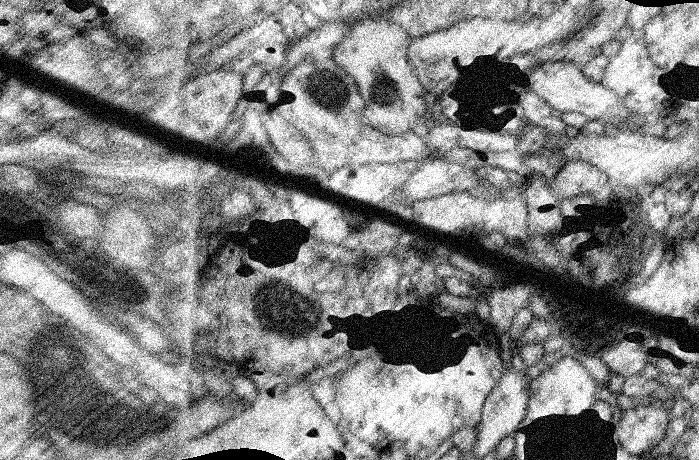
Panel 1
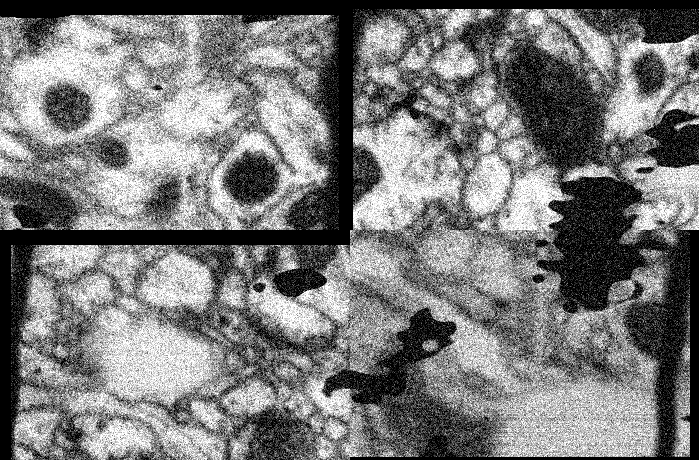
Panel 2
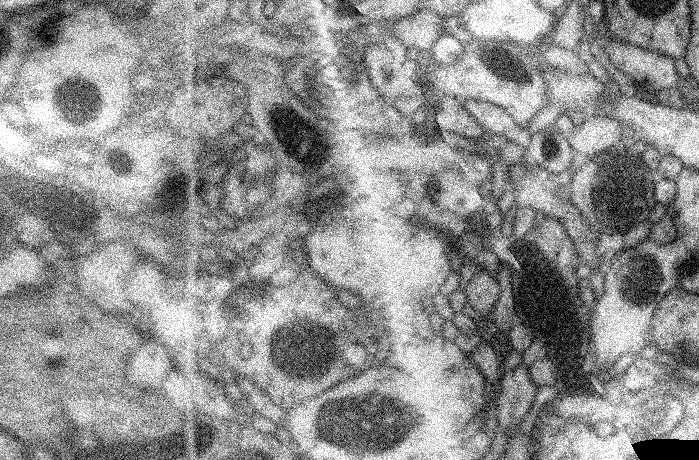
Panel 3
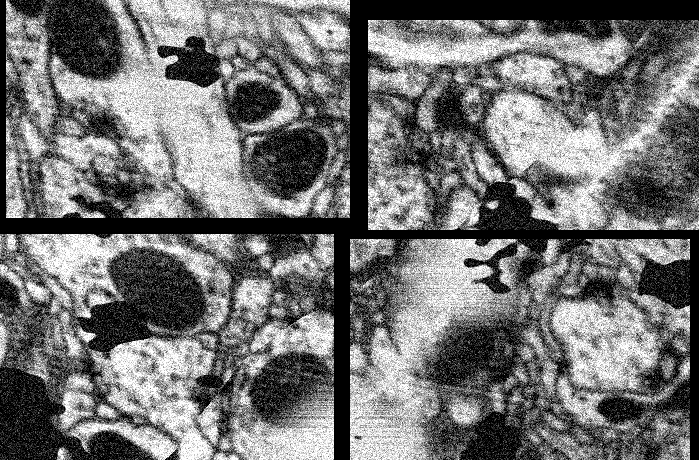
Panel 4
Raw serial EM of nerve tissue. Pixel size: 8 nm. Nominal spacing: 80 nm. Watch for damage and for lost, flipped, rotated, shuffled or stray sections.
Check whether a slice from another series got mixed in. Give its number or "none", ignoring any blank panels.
4

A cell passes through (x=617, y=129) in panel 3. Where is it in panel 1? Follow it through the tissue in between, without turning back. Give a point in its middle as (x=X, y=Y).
(x=576, y=177)

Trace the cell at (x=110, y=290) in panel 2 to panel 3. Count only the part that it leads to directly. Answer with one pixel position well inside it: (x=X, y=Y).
(x=421, y=32)

